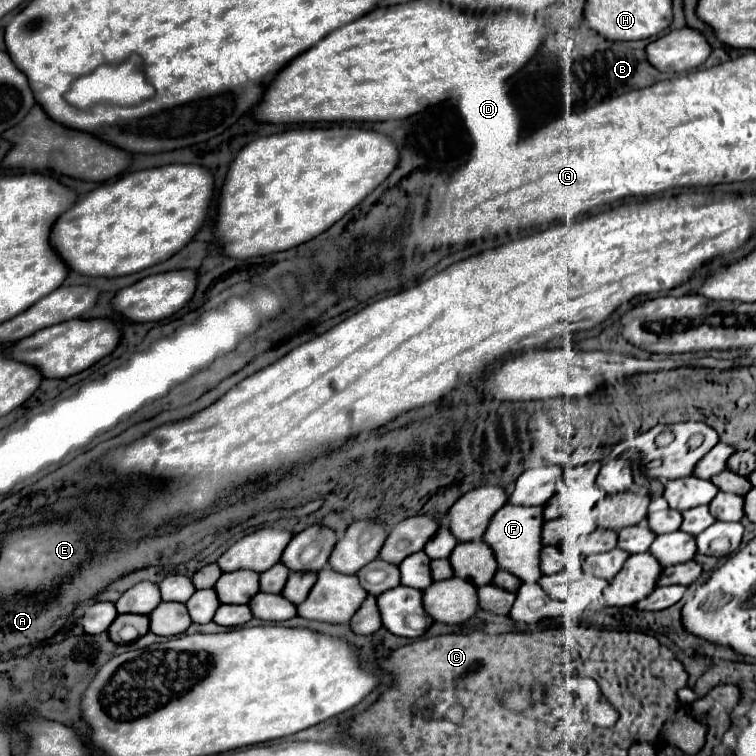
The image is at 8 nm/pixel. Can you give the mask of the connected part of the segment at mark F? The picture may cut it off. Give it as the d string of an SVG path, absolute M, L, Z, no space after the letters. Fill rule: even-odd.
M507 503L489 521L483 541L491 545L499 569L505 569L507 573L509 571L515 573L515 577L519 577L523 583L535 583L537 577L541 577L541 569L539 569L539 551L543 547L541 527L543 527L541 507L517 507Z

